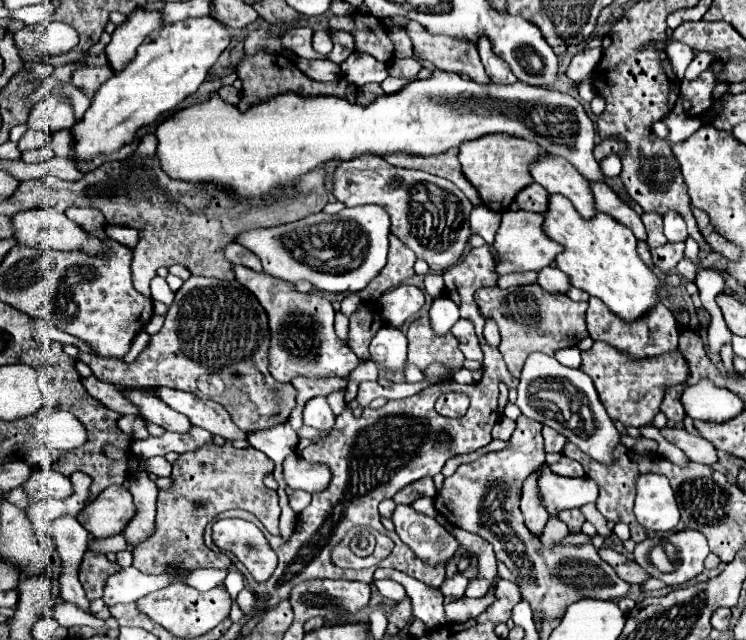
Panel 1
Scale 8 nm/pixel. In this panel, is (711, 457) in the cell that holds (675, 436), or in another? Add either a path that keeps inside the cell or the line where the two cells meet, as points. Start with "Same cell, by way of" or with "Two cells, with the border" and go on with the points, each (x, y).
Same cell, by way of (692, 450)

